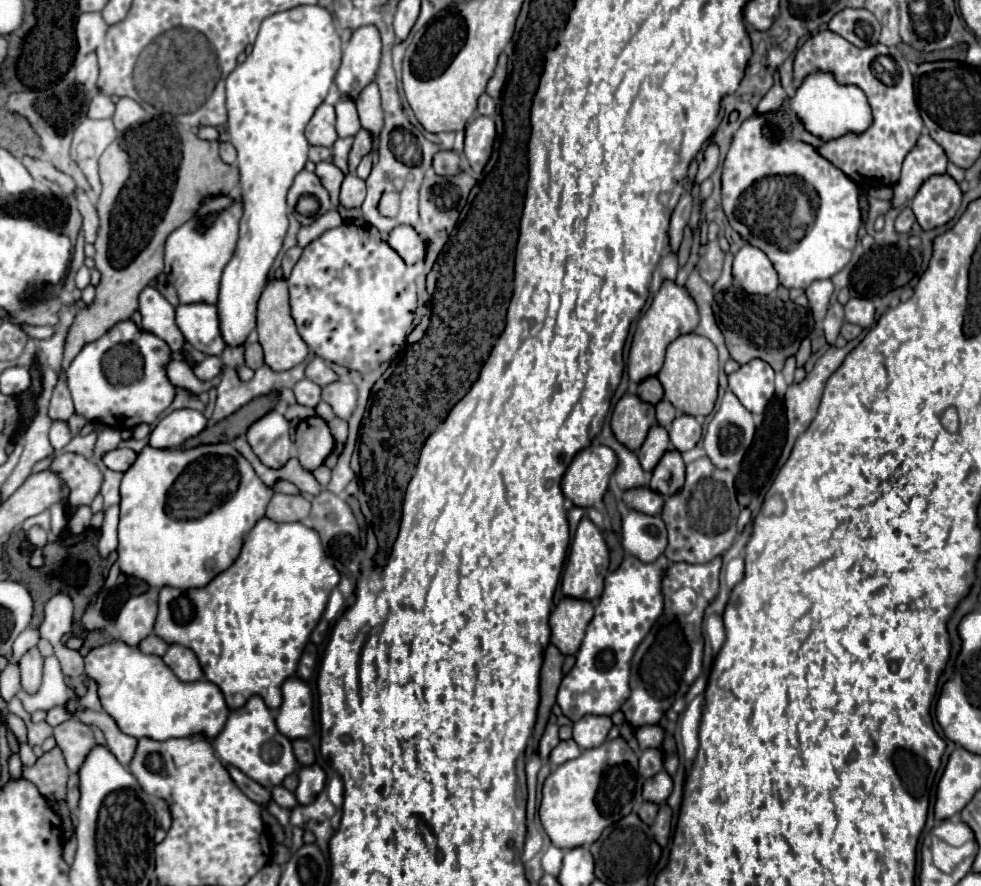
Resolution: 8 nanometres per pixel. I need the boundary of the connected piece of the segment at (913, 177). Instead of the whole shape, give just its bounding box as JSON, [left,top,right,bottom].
[893,130,947,206]

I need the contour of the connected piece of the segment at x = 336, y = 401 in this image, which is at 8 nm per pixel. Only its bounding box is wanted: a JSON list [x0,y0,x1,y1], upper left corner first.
[323,380,357,420]

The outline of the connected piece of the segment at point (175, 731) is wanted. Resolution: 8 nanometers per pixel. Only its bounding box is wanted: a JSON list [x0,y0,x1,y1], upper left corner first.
[85,640,229,742]

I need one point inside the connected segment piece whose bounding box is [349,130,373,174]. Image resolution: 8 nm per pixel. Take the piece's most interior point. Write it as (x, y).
(362, 145)

